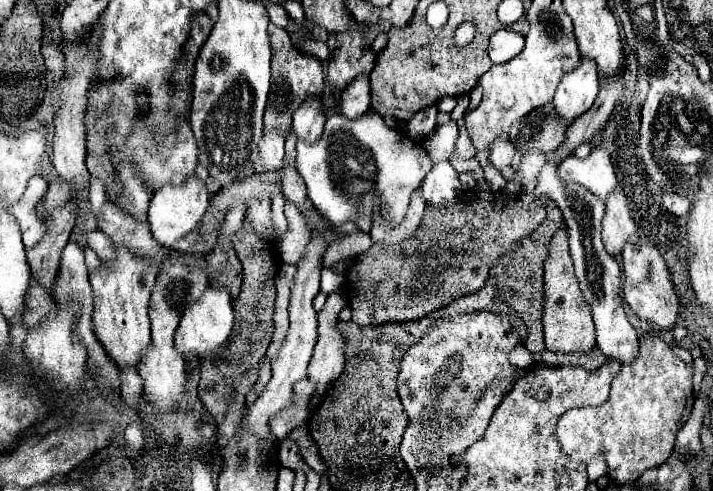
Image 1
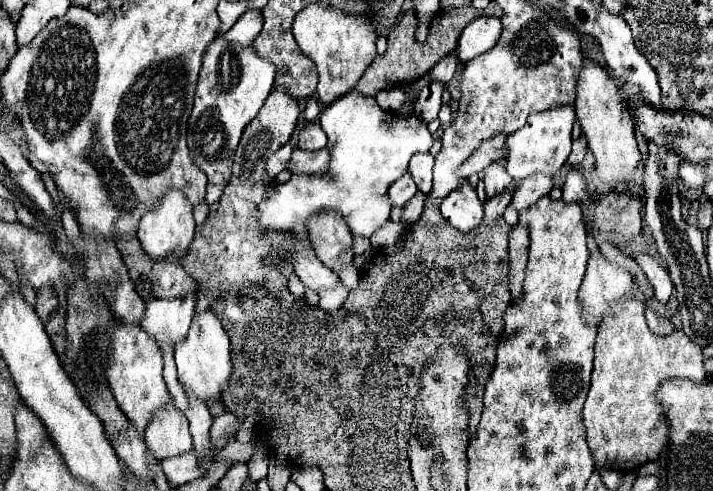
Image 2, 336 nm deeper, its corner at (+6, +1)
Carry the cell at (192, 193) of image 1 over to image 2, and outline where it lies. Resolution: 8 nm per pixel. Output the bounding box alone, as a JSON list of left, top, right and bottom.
[138,188,194,260]

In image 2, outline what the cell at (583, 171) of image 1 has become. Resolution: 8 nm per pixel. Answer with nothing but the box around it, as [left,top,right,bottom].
[512,176,552,210]

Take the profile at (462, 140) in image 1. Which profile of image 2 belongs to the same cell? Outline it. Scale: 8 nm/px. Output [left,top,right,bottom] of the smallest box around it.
[410,154,434,194]

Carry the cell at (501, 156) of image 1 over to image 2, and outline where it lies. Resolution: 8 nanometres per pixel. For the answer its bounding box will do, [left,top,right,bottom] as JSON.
[484,162,510,198]

